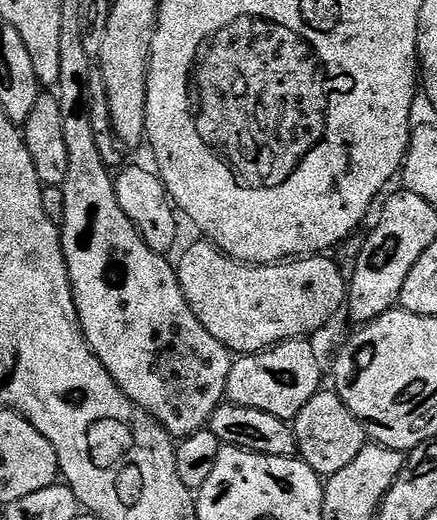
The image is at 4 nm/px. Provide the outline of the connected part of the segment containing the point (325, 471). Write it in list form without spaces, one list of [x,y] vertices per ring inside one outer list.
[[[321,389],[314,397],[310,397],[310,401],[306,401],[304,408],[295,417],[294,434],[299,458],[312,466],[317,475],[321,477],[338,473],[338,469],[346,469],[346,465],[350,465],[350,461],[354,461],[354,457],[358,457],[358,453],[362,453],[362,449],[369,442],[363,423],[356,420],[354,413],[350,413],[348,406],[340,400],[340,396],[332,389],[328,389],[328,391]]]

